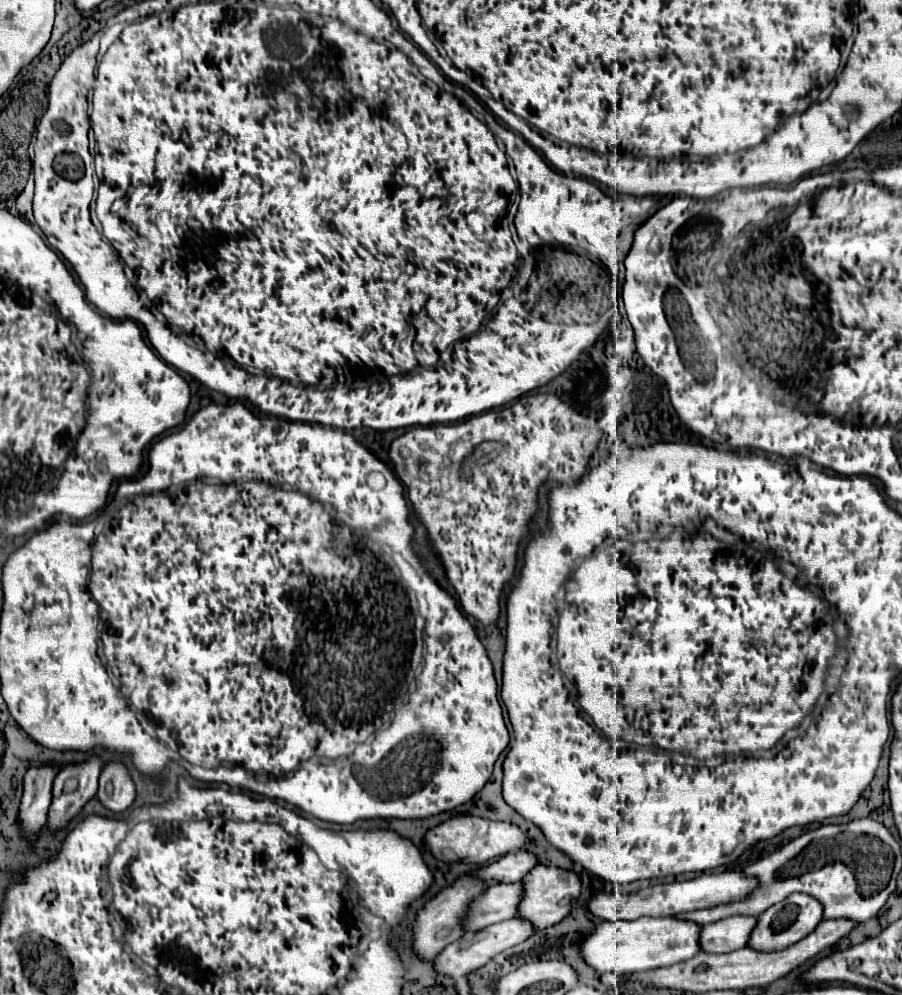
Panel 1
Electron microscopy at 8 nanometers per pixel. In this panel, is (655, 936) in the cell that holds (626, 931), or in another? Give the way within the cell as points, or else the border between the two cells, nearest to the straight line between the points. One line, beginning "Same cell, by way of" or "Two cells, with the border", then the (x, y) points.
Same cell, by way of (657, 944)

